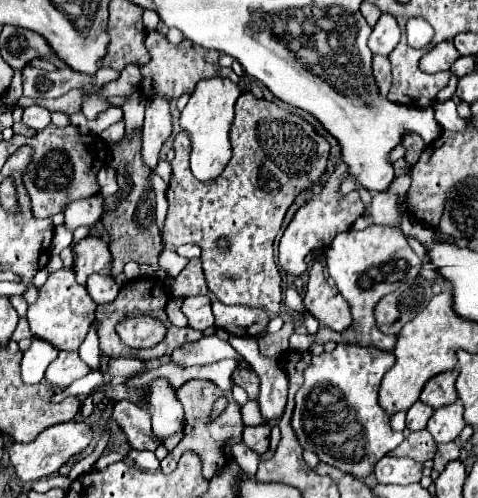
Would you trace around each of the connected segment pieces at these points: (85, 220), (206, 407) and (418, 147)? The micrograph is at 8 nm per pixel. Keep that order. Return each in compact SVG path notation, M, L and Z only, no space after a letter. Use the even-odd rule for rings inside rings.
M89 196L82 200L73 200L65 210L65 224L70 230L75 230L77 226L93 226L95 222L99 222L99 214L103 214L103 198L97 196ZM67 210L77 210L77 214L69 214Z
M189 380L185 382L181 388L177 388L177 394L179 394L179 402L183 404L185 408L185 438L179 442L176 448L174 448L169 455L160 462L161 472L163 474L171 474L175 468L177 468L177 462L181 458L182 454L186 451L194 451L201 458L201 466L203 466L203 478L209 480L213 474L217 474L223 464L227 464L227 460L231 458L231 452L223 452L227 440L231 440L231 448L233 444L241 442L241 432L243 432L243 422L241 422L241 412L239 412L239 406L235 404L231 392L223 392L219 390L213 382L209 380ZM219 396L225 396L227 398L227 408L217 416L217 418L211 418L211 410L213 410L213 404Z
M407 134L407 138L403 138L403 146L407 148L407 154L405 154L405 160L413 166L417 164L423 148L425 148L425 142L417 136L417 134Z

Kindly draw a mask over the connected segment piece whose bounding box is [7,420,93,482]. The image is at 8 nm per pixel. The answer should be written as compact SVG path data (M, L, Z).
M61 422L61 424L55 424L47 430L43 430L39 434L39 438L35 438L35 442L27 444L27 446L19 446L19 444L11 444L7 454L11 458L11 464L17 472L17 476L23 480L23 482L33 482L37 478L45 478L45 476L51 476L55 474L71 456L83 452L87 448L87 444L91 442L93 434L91 434L91 428L85 424L85 422Z

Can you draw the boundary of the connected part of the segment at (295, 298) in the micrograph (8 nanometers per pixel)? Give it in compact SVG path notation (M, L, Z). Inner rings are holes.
M287 288L287 290L285 290L285 304L287 304L289 308L293 308L293 310L301 310L301 308L303 308L301 296L299 296L299 292L297 292L295 288Z

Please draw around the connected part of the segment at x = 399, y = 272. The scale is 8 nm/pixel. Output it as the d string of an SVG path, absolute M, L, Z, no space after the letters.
M369 226L361 232L357 230L347 230L335 236L335 240L331 242L331 246L325 248L325 262L327 262L327 272L329 276L335 280L339 292L343 294L343 298L351 304L351 312L353 312L353 324L351 324L351 332L331 332L331 330L319 330L319 334L307 336L307 334L293 334L291 336L291 350L295 352L305 352L309 350L311 342L347 342L347 344L361 344L361 346L375 346L379 350L393 350L398 335L384 334L381 332L375 322L373 322L373 308L375 302L379 302L379 298L395 292L403 282L413 280L423 262L421 258L411 250L407 238L391 226Z

